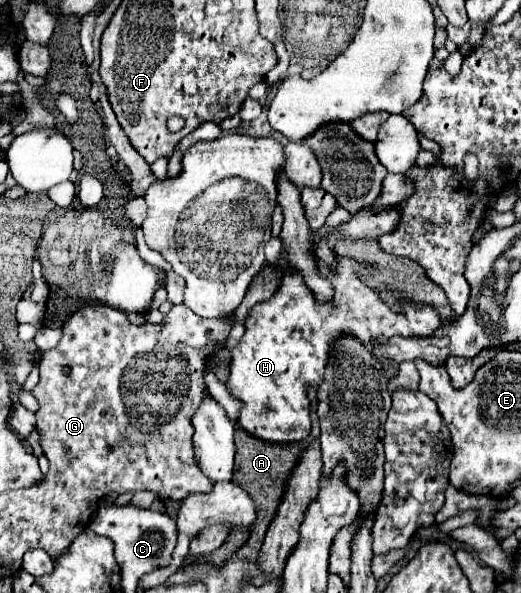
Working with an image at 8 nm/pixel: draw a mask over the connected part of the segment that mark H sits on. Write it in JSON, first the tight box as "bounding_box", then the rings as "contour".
{"bounding_box":[228,255,440,443],"contour":[[[334,255],[334,271],[332,267],[318,259],[322,263],[322,275],[334,283],[334,297],[332,301],[318,301],[314,299],[314,293],[298,279],[298,275],[284,273],[280,279],[278,289],[274,295],[262,303],[258,303],[248,319],[246,319],[246,333],[240,339],[240,343],[232,351],[232,363],[230,363],[230,377],[228,377],[228,389],[236,399],[244,401],[244,409],[238,417],[238,425],[246,429],[250,435],[264,439],[268,443],[294,443],[302,441],[310,433],[310,401],[308,401],[308,389],[320,387],[330,353],[338,339],[342,337],[354,337],[360,341],[366,351],[374,351],[374,347],[380,341],[392,339],[392,337],[410,337],[410,335],[432,335],[440,327],[440,315],[436,307],[432,305],[416,305],[410,299],[396,299],[396,305],[402,309],[400,313],[392,311],[380,297],[380,291],[374,291],[368,287],[368,283],[362,279],[362,275],[370,275],[374,267],[370,263],[358,263],[356,259],[338,259]]]}

